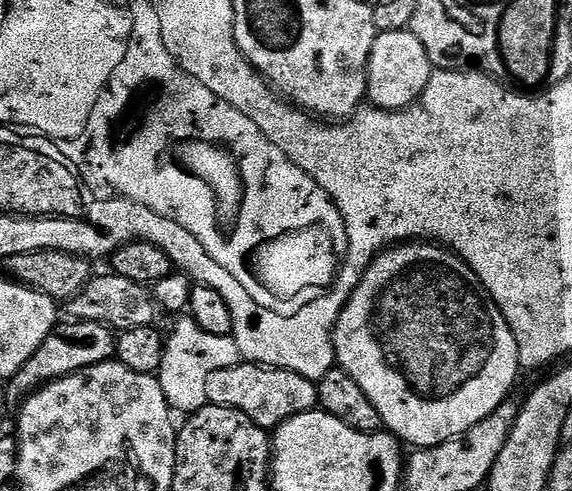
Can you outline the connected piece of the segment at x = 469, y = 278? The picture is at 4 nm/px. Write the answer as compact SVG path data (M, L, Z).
M402 243L378 254L362 274L361 283L354 288L342 314L334 324L334 355L337 364L360 385L364 393L380 415L383 426L398 438L399 442L413 447L415 450L431 449L450 441L453 437L463 437L476 423L488 419L496 407L500 407L511 396L514 389L514 380L520 374L518 364L518 344L504 319L504 315L496 307L490 293L482 286L482 280L468 267L457 253L437 243Z

